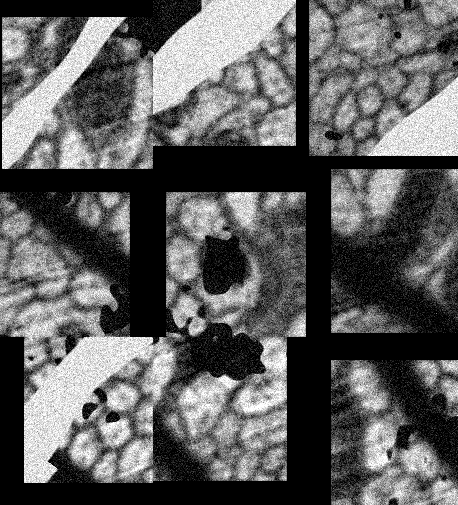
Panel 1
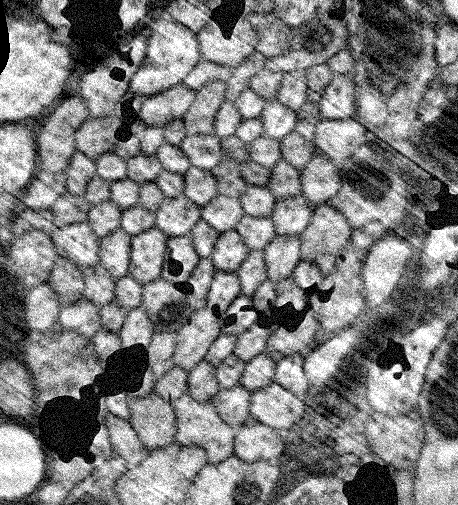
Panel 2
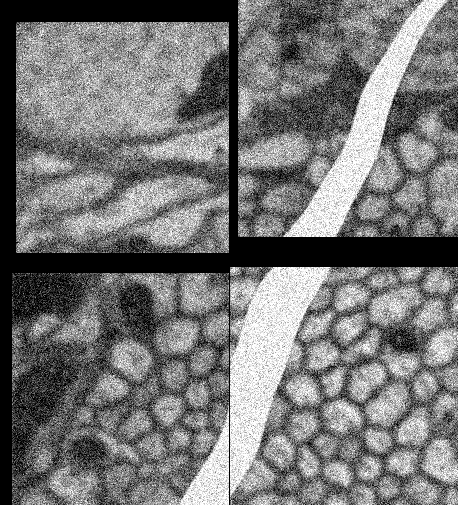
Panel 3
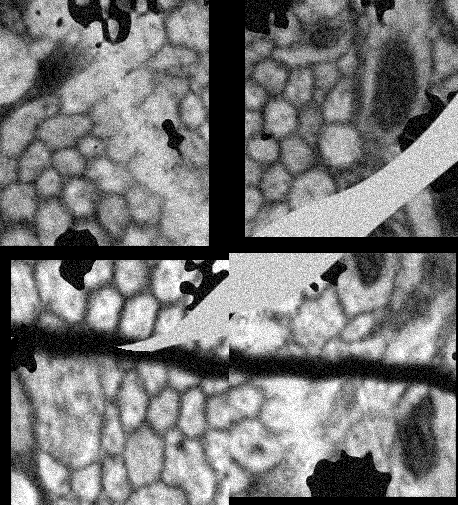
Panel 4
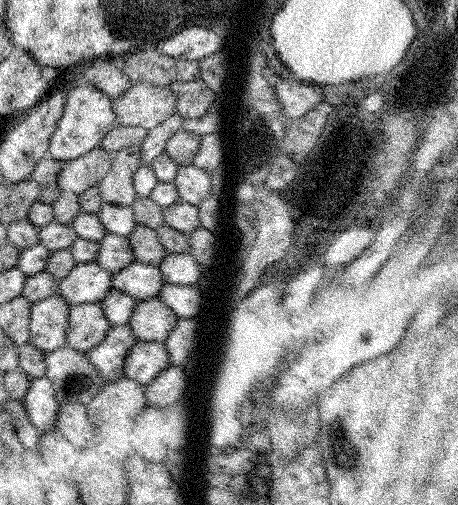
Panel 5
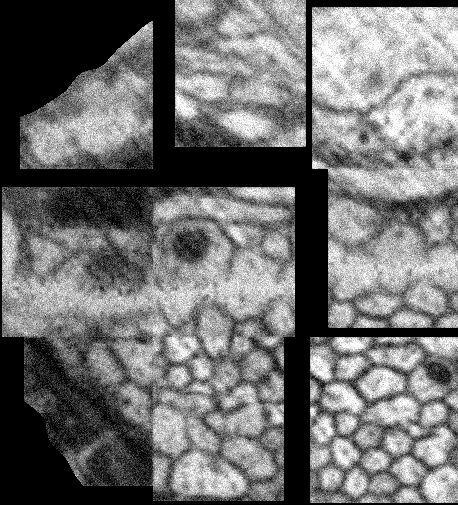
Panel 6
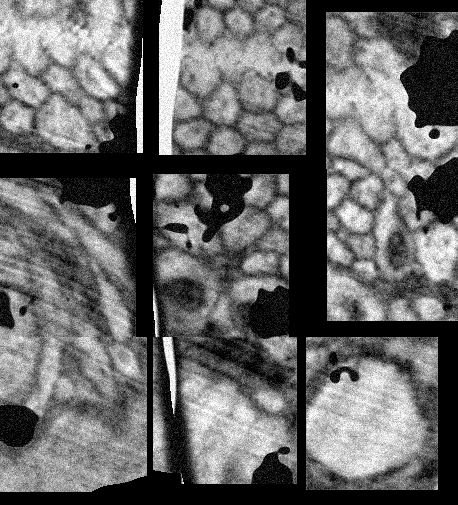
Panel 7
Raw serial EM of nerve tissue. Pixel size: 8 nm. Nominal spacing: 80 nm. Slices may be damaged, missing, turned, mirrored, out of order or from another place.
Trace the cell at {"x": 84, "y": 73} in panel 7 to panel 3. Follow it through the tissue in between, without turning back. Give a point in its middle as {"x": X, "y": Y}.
{"x": 352, "y": 294}

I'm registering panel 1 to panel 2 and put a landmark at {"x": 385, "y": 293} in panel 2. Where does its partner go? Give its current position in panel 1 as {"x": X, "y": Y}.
{"x": 385, "y": 220}

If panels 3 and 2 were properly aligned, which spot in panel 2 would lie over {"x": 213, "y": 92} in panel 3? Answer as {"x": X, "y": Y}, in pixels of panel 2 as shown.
{"x": 446, "y": 396}

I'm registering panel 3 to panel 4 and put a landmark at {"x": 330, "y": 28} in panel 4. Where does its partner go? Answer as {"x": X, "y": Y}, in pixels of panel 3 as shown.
{"x": 82, "y": 454}

